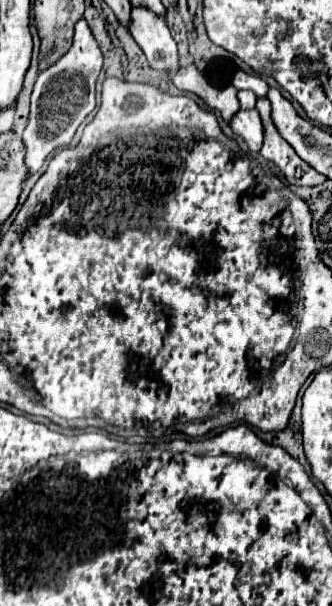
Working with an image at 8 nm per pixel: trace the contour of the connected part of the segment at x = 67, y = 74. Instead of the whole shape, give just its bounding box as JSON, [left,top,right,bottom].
[23,20,103,174]

